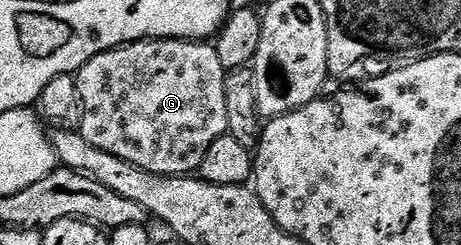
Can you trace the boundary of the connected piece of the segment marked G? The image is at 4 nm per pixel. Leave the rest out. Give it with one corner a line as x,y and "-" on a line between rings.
145,39
138,43
127,43
125,47
116,47
112,51
98,53
82,69
75,74
78,93
82,93
82,121
78,128
80,135
94,145
94,149
102,149
106,153
114,153
114,157
122,157
122,161
130,161
130,165
138,165
138,169
146,169
146,173
159,175
187,175
199,172
202,157
206,157
206,149
214,145
218,137
228,134
226,125
226,81
222,61
218,61
215,46
208,41
191,39

